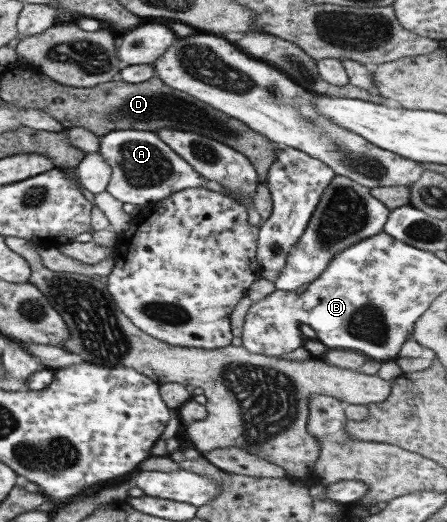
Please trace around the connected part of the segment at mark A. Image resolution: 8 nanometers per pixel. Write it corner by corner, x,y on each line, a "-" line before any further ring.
135,129
112,130
99,136
98,152
104,159
104,163
110,167
110,179
105,189
106,193
122,203
153,204
163,200
171,193
195,187
220,191
234,198
244,207
248,207
253,200
253,197
234,195
214,181
205,181
204,177
200,177
200,173
196,173
192,166
188,165
187,161
176,155
163,141
160,141
155,132

